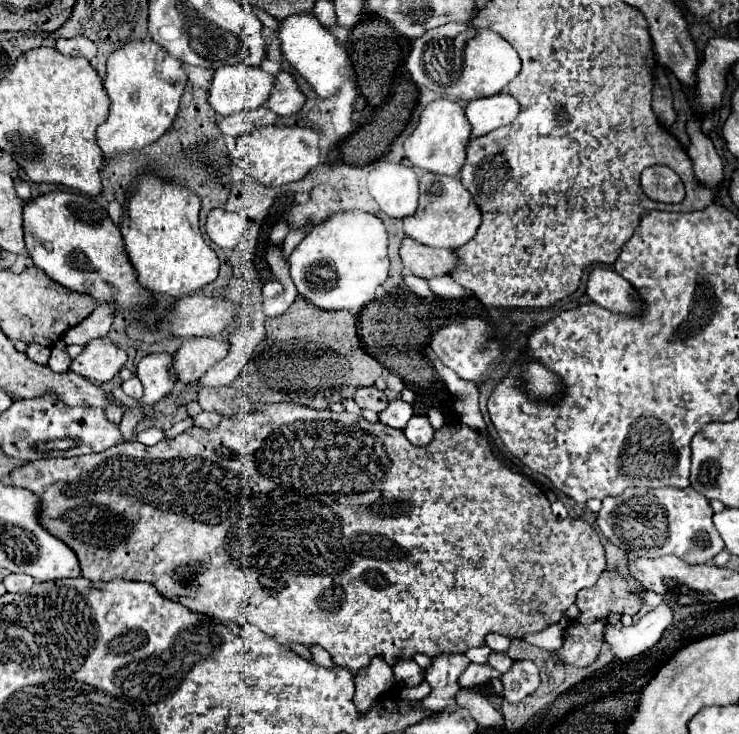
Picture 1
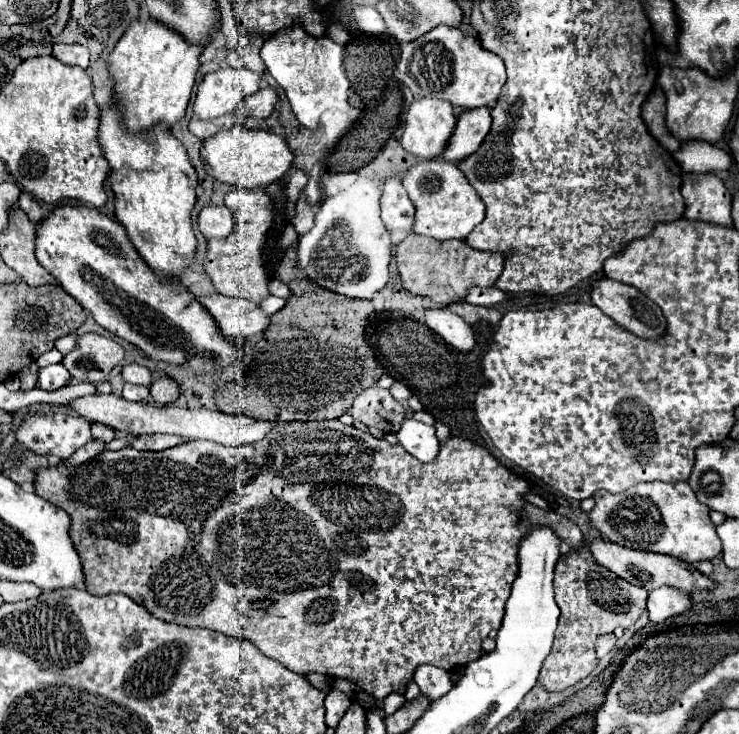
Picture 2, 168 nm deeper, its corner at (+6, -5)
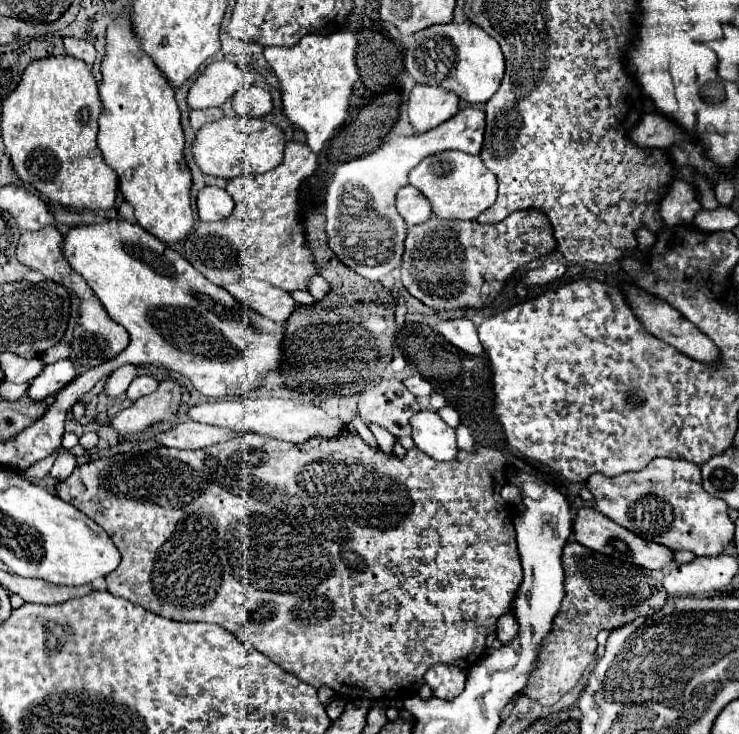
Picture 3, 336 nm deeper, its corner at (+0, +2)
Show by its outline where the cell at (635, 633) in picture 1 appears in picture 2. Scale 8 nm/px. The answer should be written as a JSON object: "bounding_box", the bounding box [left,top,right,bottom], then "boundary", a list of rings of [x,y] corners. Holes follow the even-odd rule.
{"bounding_box":[648,587,690,623],"boundary":[[[662,587],[648,595],[648,619],[650,623],[662,623],[674,615],[690,609],[690,597],[678,593],[676,589]]]}

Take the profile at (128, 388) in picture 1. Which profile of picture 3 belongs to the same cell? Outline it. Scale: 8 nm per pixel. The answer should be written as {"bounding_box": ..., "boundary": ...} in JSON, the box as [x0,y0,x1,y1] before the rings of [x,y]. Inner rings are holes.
{"bounding_box":[126,376,158,402],"boundary":[[[136,376],[132,380],[132,384],[128,386],[128,390],[126,390],[126,396],[128,396],[128,400],[134,402],[140,396],[152,394],[156,388],[158,388],[158,380],[154,376]]]}

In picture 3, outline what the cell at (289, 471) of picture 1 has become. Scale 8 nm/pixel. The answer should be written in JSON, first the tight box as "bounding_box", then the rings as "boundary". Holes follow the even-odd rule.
{"bounding_box":[56,434,522,700],"boundary":[[[244,434],[200,450],[178,450],[162,446],[150,452],[98,458],[96,462],[80,464],[70,478],[56,486],[56,490],[64,502],[76,506],[88,518],[98,522],[118,546],[122,562],[106,578],[110,594],[126,598],[132,604],[138,604],[170,620],[218,624],[238,640],[256,648],[274,664],[314,688],[328,686],[348,700],[402,700],[418,692],[424,682],[426,670],[434,664],[456,662],[460,670],[476,664],[486,650],[486,636],[496,630],[496,620],[504,612],[508,612],[512,596],[522,582],[510,506],[500,498],[500,490],[508,482],[508,478],[504,476],[508,468],[510,462],[502,456],[500,450],[484,446],[478,446],[478,452],[472,454],[460,450],[458,458],[452,462],[438,462],[418,448],[408,450],[406,458],[398,460],[396,456],[388,456],[382,450],[372,450],[358,434],[348,434],[348,438],[338,438],[336,442],[312,438],[312,442],[306,444],[294,444],[258,434]],[[172,536],[174,550],[168,550],[168,566],[154,566],[160,548],[170,542]]]}

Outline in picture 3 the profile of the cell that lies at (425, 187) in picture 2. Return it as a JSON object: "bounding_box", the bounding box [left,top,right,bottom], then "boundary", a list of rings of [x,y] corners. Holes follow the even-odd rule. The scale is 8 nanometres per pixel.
{"bounding_box":[410,150,498,220],"boundary":[[[446,150],[424,158],[410,172],[410,184],[432,202],[434,216],[444,220],[476,220],[484,210],[488,210],[496,202],[498,196],[496,176],[484,166],[482,158],[460,150]]]}

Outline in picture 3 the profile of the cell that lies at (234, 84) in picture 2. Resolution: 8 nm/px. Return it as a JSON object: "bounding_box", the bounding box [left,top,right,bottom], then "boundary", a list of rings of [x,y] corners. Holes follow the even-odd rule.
{"bounding_box":[186,60,244,108],"boundary":[[[228,60],[212,62],[204,72],[192,82],[186,102],[190,108],[210,108],[222,106],[240,88],[244,72]]]}

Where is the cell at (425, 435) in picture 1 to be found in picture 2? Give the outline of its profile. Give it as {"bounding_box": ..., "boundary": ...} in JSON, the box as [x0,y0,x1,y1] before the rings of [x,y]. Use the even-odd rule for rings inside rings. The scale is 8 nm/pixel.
{"bounding_box":[396,419,440,463],"boundary":[[[404,419],[400,431],[396,433],[400,445],[418,461],[428,463],[434,461],[438,455],[438,445],[440,441],[434,435],[434,427],[414,421],[414,419]]]}

